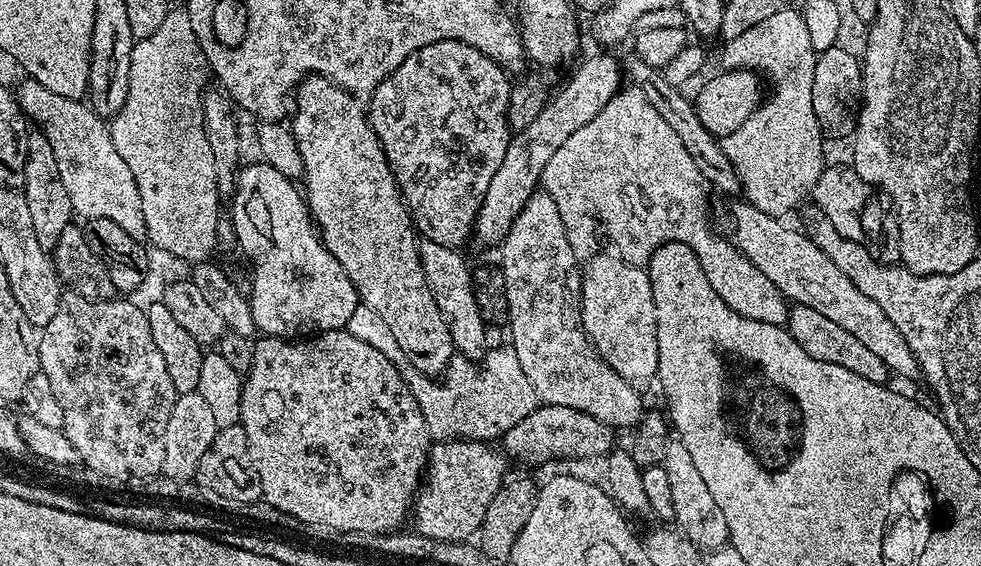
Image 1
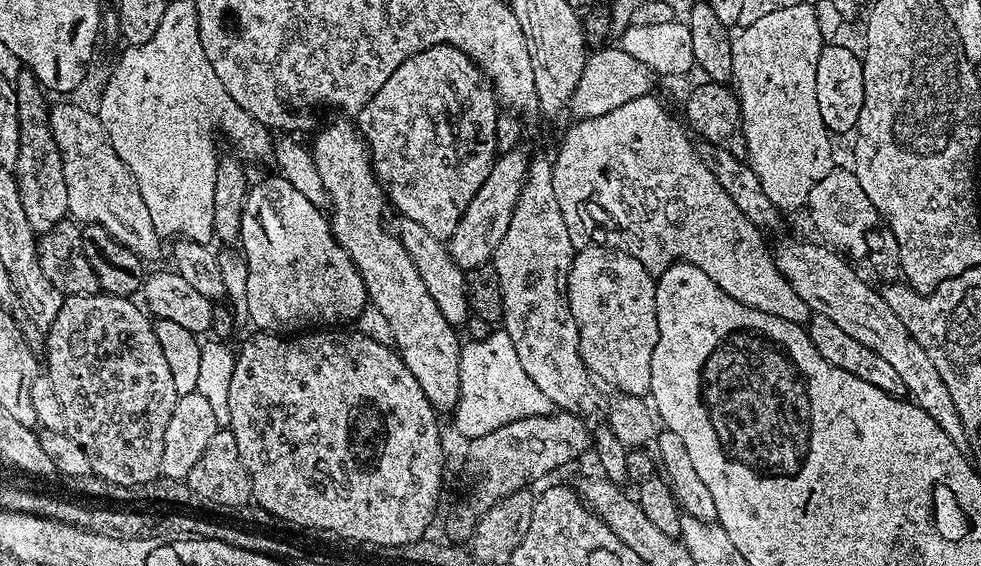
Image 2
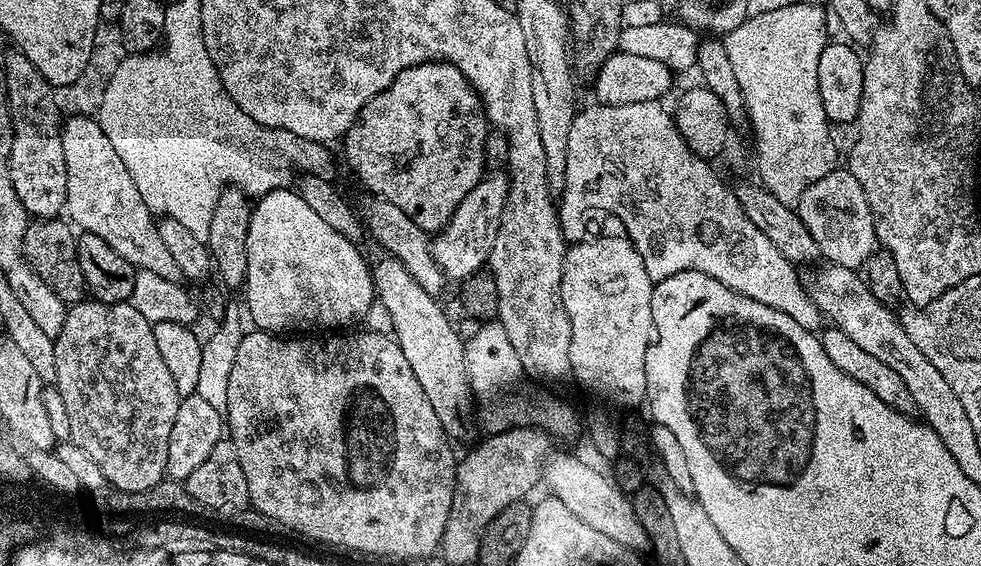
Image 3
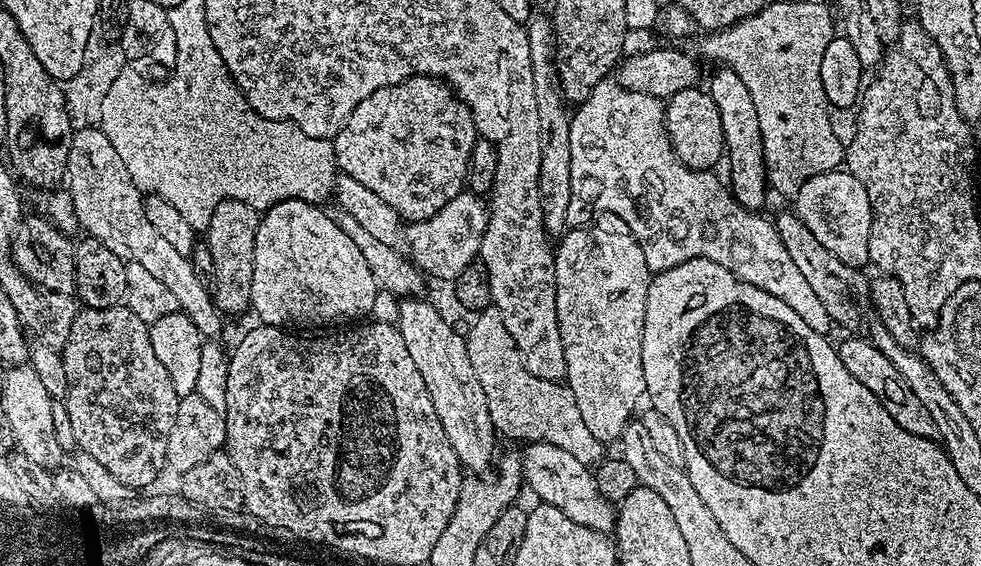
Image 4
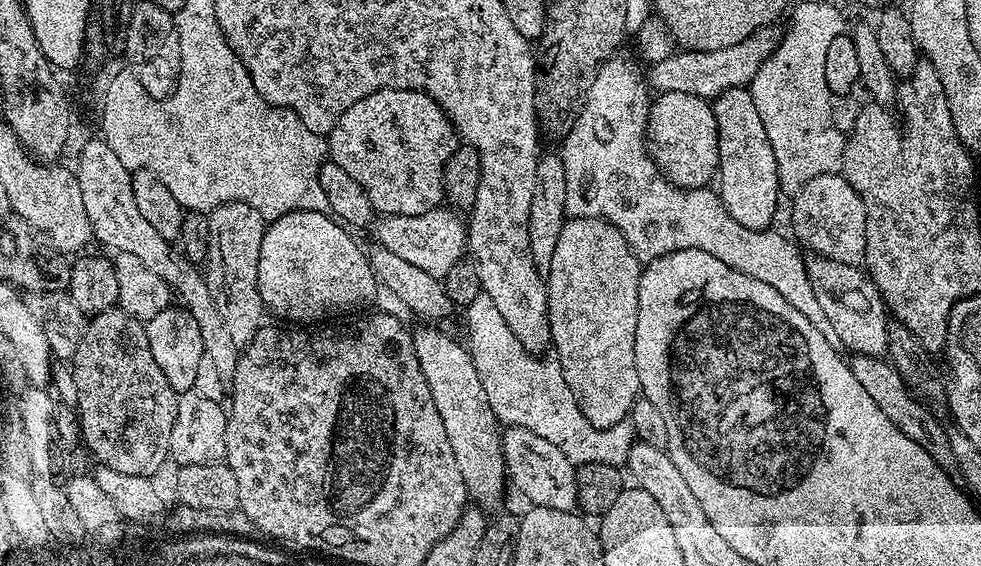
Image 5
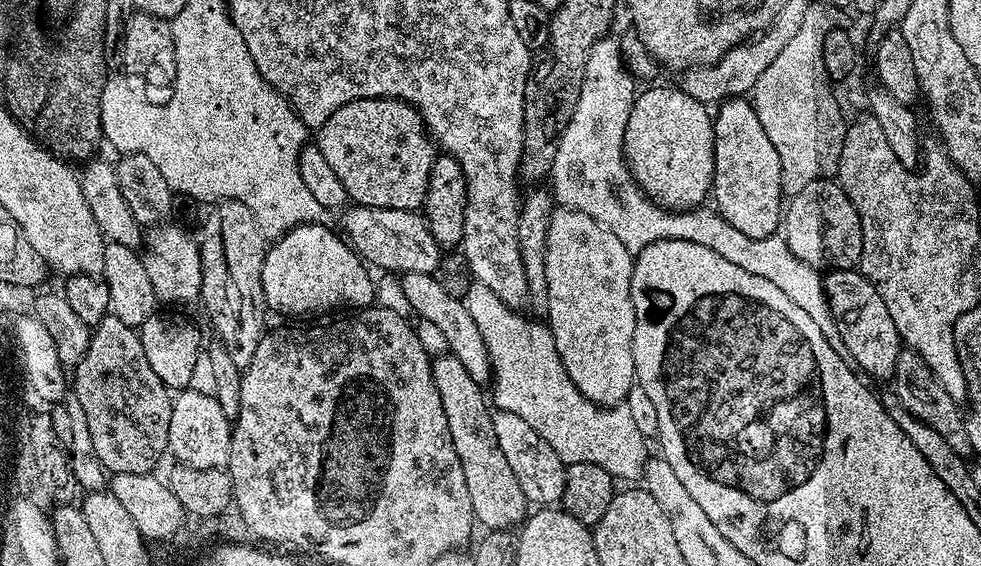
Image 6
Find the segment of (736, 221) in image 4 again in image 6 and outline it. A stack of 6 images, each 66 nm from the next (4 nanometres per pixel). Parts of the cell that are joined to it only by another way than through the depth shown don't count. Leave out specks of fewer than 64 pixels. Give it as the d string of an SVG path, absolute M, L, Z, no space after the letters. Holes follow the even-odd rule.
M612 34L599 36L586 58L582 94L578 98L578 106L574 106L574 118L570 118L566 130L560 135L558 154L554 154L550 173L550 181L552 180L550 191L555 203L561 208L573 208L582 214L590 214L594 222L606 226L606 230L610 230L610 234L614 234L614 238L618 238L618 242L622 242L622 246L626 246L626 250L633 254L641 252L643 248L654 242L663 240L698 242L698 246L707 246L708 249L714 250L714 254L722 254L722 258L734 262L734 266L742 266L742 270L750 270L750 274L758 274L758 278L766 278L766 282L774 282L774 286L778 286L778 290L782 290L782 294L786 294L786 298L790 298L794 306L799 306L809 318L814 318L818 330L822 330L826 342L830 342L830 350L843 353L844 347L832 321L821 273L797 260L783 235L746 238L746 234L734 230L730 222L726 222L719 212L708 206L689 208L687 212L669 212L668 209L660 208L654 201L648 199L644 191L636 185L636 181L632 179L632 172L628 169L628 162L624 159L626 122L638 95L636 86L638 86L637 81L628 71L621 52L621 41Z

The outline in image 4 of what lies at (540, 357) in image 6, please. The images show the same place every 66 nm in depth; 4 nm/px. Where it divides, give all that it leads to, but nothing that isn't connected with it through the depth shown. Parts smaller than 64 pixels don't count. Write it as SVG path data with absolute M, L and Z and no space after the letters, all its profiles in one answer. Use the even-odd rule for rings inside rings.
M485 310L473 320L476 321L472 329L466 332L470 363L474 366L474 374L478 374L478 382L482 382L482 390L486 390L486 406L490 406L490 418L497 433L512 440L558 446L558 450L574 454L578 462L595 465L605 455L605 445L594 438L586 422L582 422L578 402L574 402L574 394L567 383L543 380L526 370L499 312Z

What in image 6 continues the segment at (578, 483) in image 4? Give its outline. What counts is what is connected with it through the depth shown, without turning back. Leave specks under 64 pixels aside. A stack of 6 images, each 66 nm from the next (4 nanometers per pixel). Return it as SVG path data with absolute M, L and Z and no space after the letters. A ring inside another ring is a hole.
M492 412L494 422L494 438L498 438L498 446L502 454L506 454L506 462L510 462L510 470L518 478L518 486L522 486L522 494L533 505L552 506L564 499L564 470L565 463L560 455L552 449L550 442L529 426L518 414Z

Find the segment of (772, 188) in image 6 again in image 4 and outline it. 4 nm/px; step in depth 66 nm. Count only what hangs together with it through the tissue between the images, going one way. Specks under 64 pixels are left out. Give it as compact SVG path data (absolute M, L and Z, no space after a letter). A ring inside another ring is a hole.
M730 67L717 68L720 69L709 78L708 84L706 80L706 91L714 98L714 106L718 106L718 115L722 118L726 164L728 160L726 180L732 197L743 208L760 210L763 209L764 199L770 196L770 185L764 161L762 126L758 126L758 110L754 110L754 98L750 98L746 82L742 82L742 78L738 78L738 74Z

